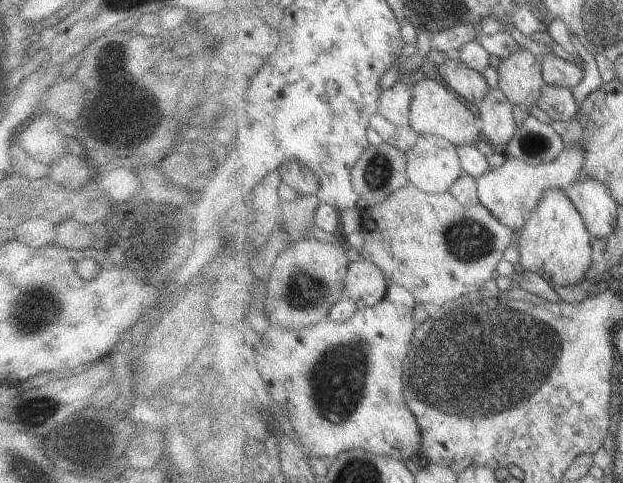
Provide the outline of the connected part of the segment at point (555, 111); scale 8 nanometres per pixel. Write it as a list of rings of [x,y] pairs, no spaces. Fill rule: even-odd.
[[[546,84],[538,106],[554,121],[574,120],[580,112],[579,102],[573,90]]]

